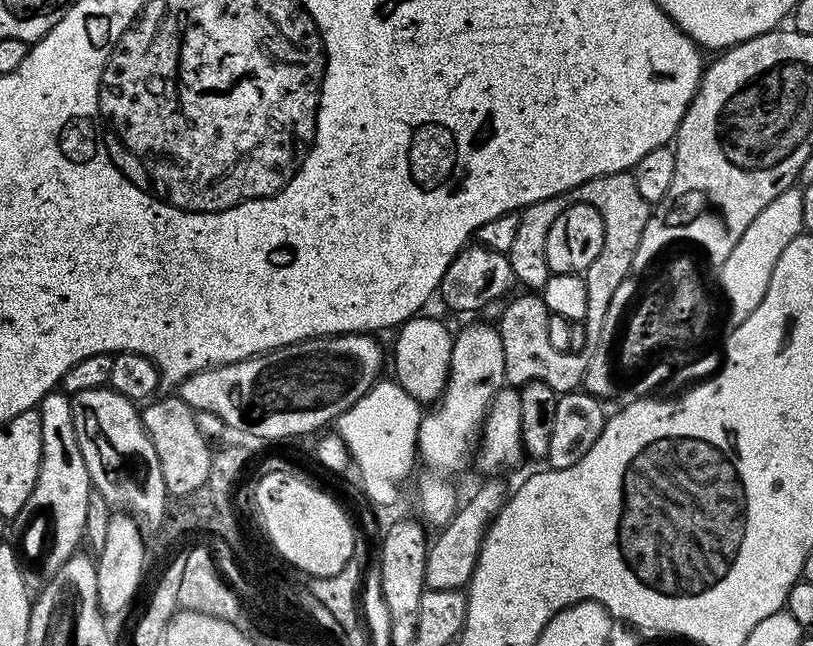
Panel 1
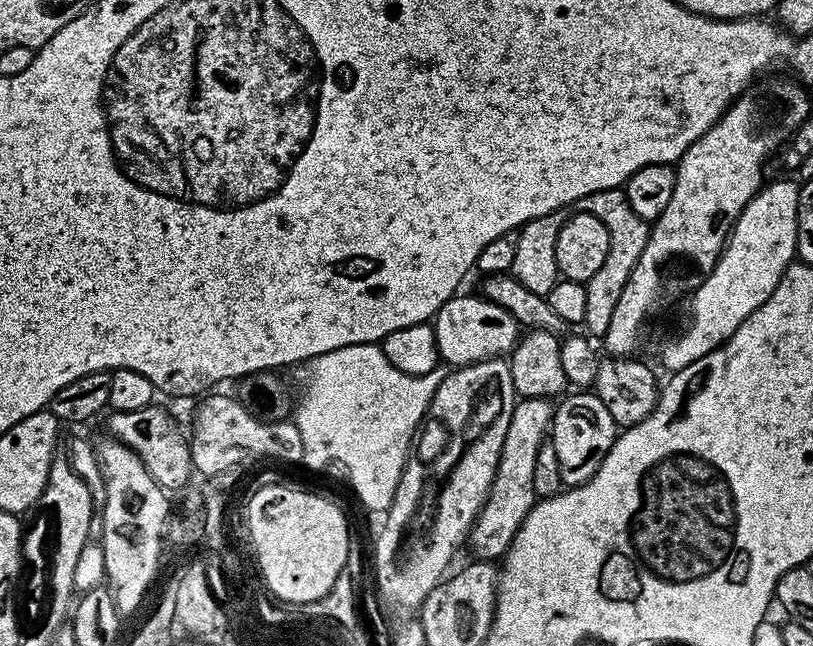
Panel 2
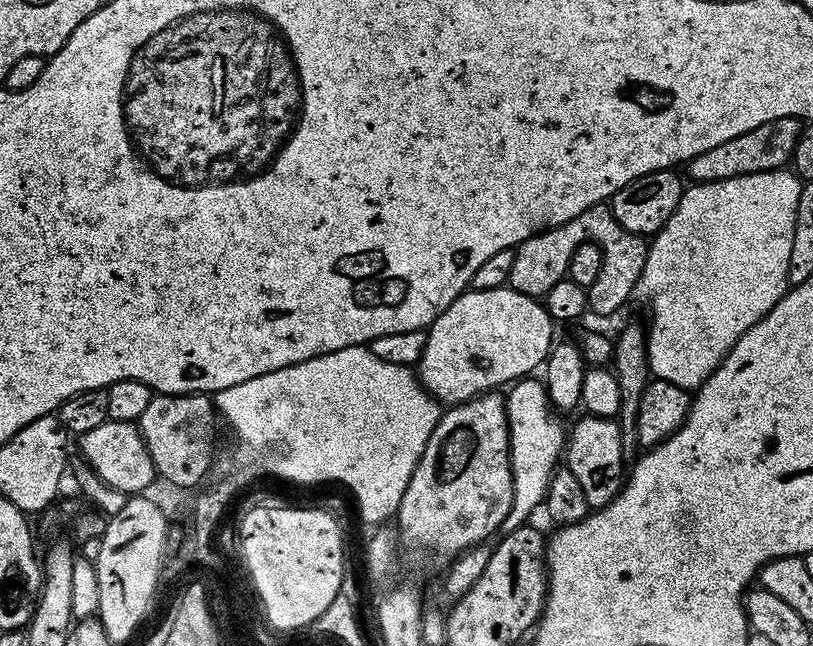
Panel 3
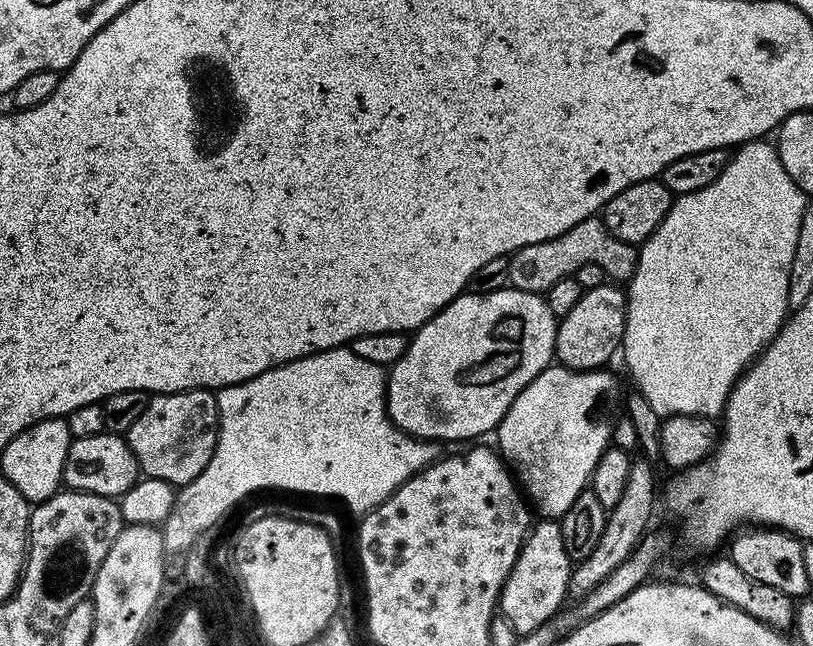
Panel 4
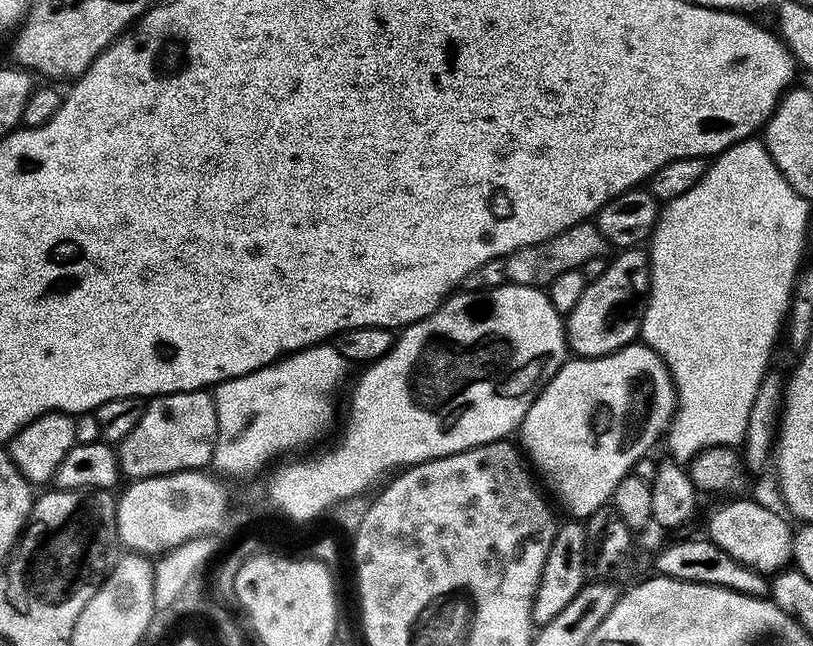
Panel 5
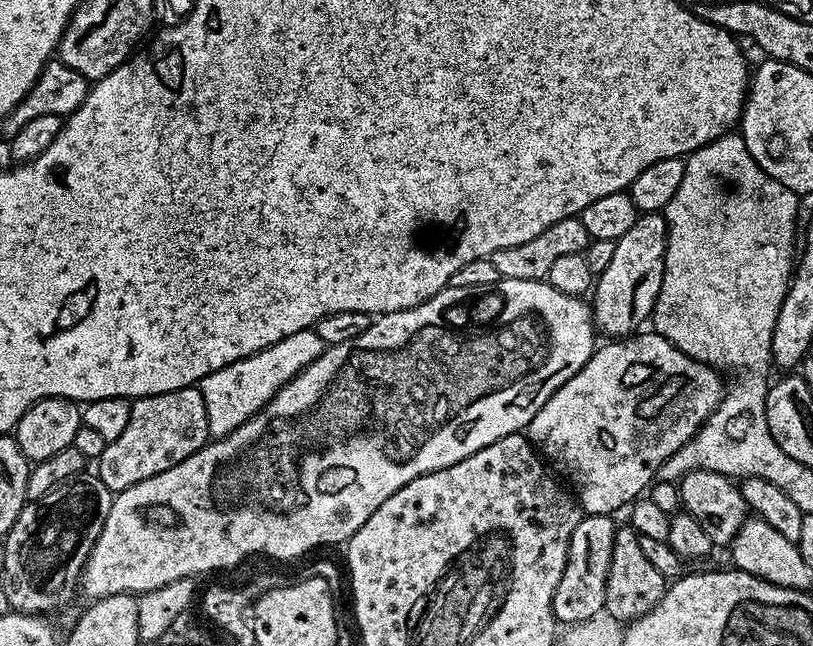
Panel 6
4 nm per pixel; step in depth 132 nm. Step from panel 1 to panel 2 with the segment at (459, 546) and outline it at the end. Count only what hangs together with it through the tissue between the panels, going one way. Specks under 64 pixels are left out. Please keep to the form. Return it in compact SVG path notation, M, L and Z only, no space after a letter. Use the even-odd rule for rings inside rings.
M517 399L510 414L510 430L506 430L506 442L502 442L502 454L498 458L494 482L472 529L468 531L466 544L469 549L472 547L476 560L499 561L514 542L514 534L518 534L526 514L536 504L538 497L534 490L534 468L552 427L553 413L554 404L551 399Z

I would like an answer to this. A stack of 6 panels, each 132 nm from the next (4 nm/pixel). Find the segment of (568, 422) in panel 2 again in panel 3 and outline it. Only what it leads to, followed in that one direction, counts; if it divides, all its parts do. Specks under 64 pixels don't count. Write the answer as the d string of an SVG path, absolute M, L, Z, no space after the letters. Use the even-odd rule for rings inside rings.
M582 415L566 432L566 466L582 486L589 509L604 508L619 494L626 479L626 461L622 450L622 434L615 419Z

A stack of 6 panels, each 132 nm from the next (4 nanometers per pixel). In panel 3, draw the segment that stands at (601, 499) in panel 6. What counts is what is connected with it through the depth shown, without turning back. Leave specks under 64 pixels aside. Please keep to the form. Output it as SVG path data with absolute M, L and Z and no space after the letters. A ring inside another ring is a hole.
M521 378L515 381L506 392L508 451L516 454L520 448L520 440L529 440L532 443L532 448L528 448L524 452L524 472L526 475L532 476L533 482L536 483L533 488L528 488L524 492L523 474L520 473L520 470L513 471L514 498L512 499L512 509L504 520L504 528L508 530L521 527L527 521L524 519L536 507L539 509L543 505L552 474L561 463L562 453L566 448L566 428L565 425L560 425L561 417L554 414L549 405L548 390L539 379L532 379L536 378Z

